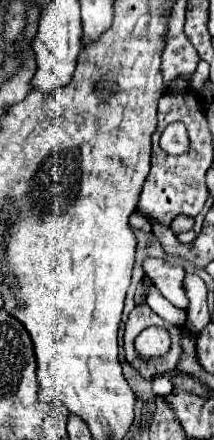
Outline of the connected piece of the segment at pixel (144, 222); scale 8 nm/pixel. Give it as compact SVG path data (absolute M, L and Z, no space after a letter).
M134 211L129 217L129 224L133 229L140 229L147 233L152 232L152 224L138 211Z

